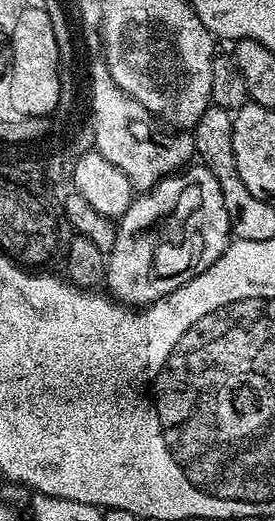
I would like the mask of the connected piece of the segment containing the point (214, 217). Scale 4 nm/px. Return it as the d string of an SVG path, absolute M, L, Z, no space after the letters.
M194 163L188 170L165 176L154 188L140 193L119 218L113 249L107 253L104 283L106 287L109 286L108 295L126 306L151 305L164 296L170 296L176 288L183 286L191 278L203 274L203 270L210 268L225 253L230 243L227 206L223 202L219 182L215 182L215 174L211 174L211 170L204 164Z

